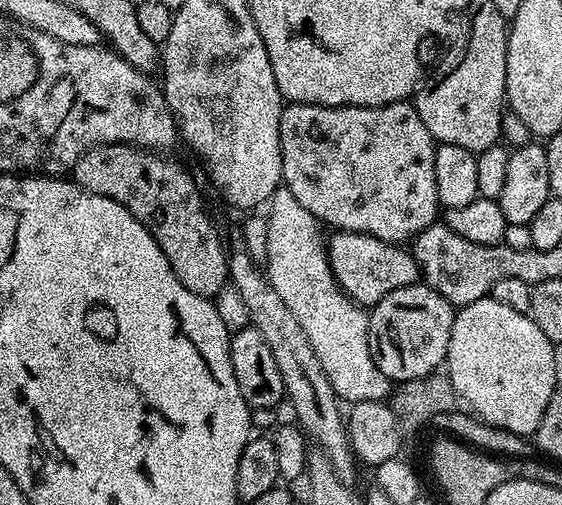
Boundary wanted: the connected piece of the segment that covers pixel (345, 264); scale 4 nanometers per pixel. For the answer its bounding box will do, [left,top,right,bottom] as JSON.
[326,230,421,305]

